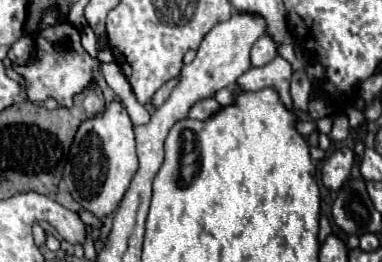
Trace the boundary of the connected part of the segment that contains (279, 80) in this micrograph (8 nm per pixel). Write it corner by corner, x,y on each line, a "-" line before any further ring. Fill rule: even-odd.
276,55
274,61
270,61
264,67
252,67
248,69
238,81
236,89
238,91
260,91
264,87
272,87
280,101
292,109
292,97
290,97
290,79
292,79
292,65

